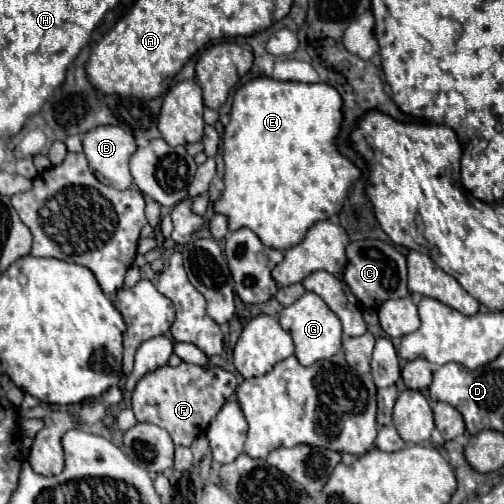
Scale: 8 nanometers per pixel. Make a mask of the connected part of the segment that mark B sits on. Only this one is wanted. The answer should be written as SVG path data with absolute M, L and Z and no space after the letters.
M102 125L86 133L82 137L82 145L89 167L101 183L120 191L132 185L128 169L128 161L136 151L132 133L116 125Z

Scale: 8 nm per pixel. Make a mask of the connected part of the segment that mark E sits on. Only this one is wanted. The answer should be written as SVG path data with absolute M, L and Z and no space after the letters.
M260 77L236 91L230 123L226 125L222 141L226 167L224 191L212 205L214 213L228 217L230 231L248 227L266 247L284 251L298 245L314 223L340 213L350 185L360 177L360 169L334 147L342 123L340 107L342 97L328 83L294 83Z

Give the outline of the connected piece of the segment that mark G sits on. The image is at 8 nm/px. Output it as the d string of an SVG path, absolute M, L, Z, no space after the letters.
M306 291L294 305L284 307L278 317L282 329L286 329L294 341L296 357L302 365L312 365L320 359L328 359L336 355L342 347L342 323L338 321L336 313L330 313L330 307L316 295Z

